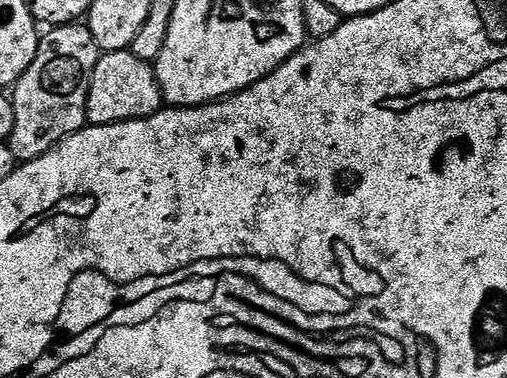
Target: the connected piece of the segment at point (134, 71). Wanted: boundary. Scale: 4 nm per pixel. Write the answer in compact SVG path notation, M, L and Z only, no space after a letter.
M131 50L101 55L98 66L94 66L94 74L90 78L90 94L86 98L89 125L117 124L150 118L163 107L164 96L160 93L156 69L149 61L134 58Z

